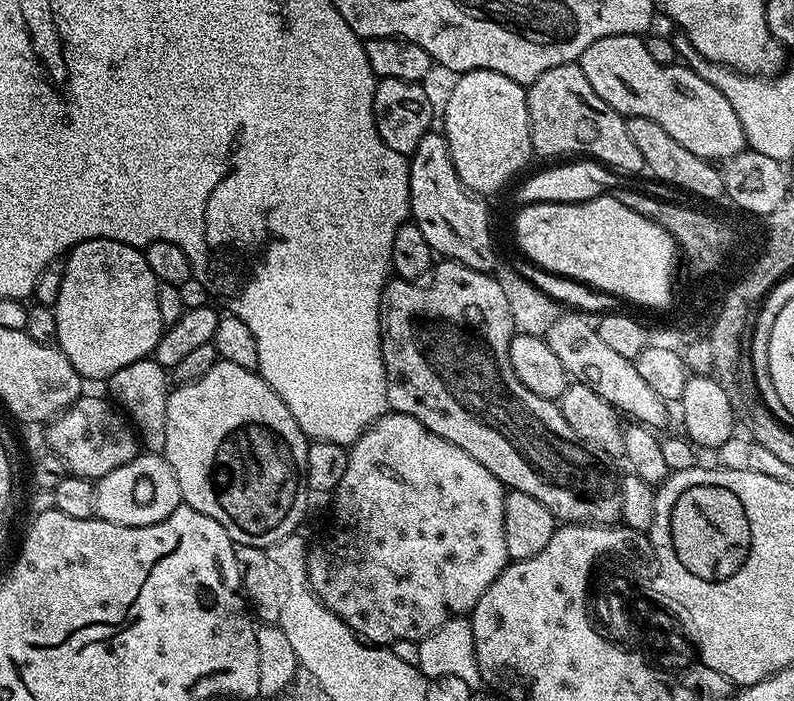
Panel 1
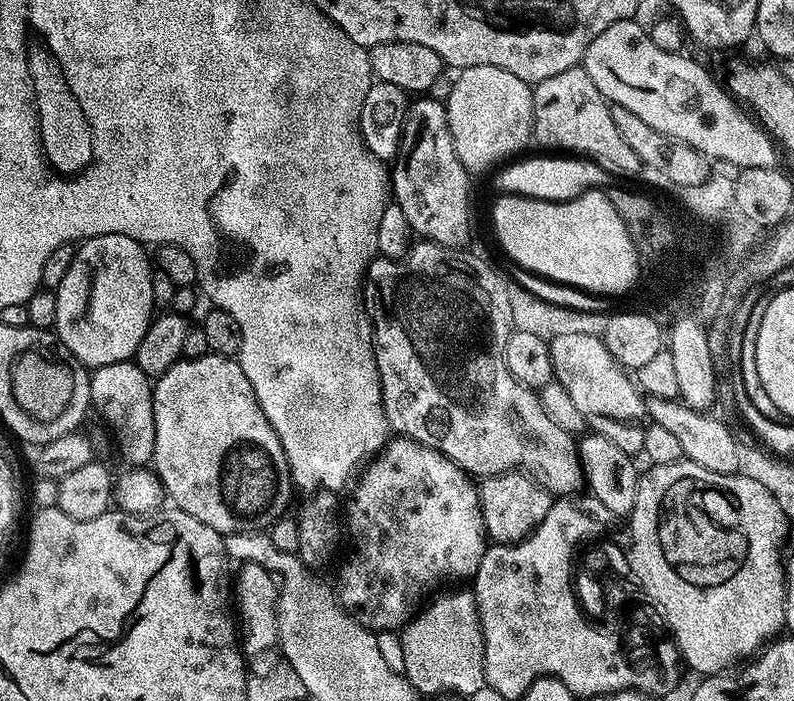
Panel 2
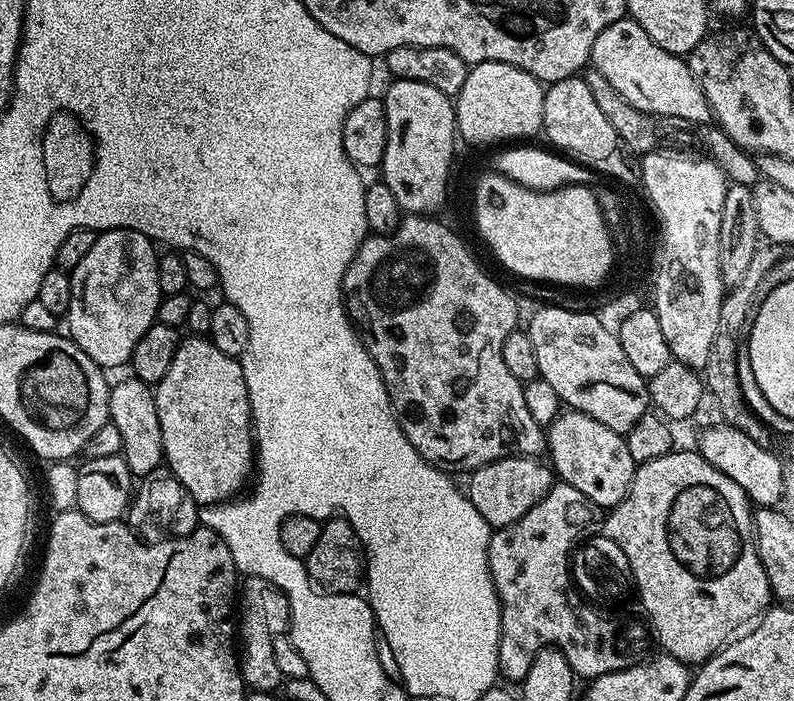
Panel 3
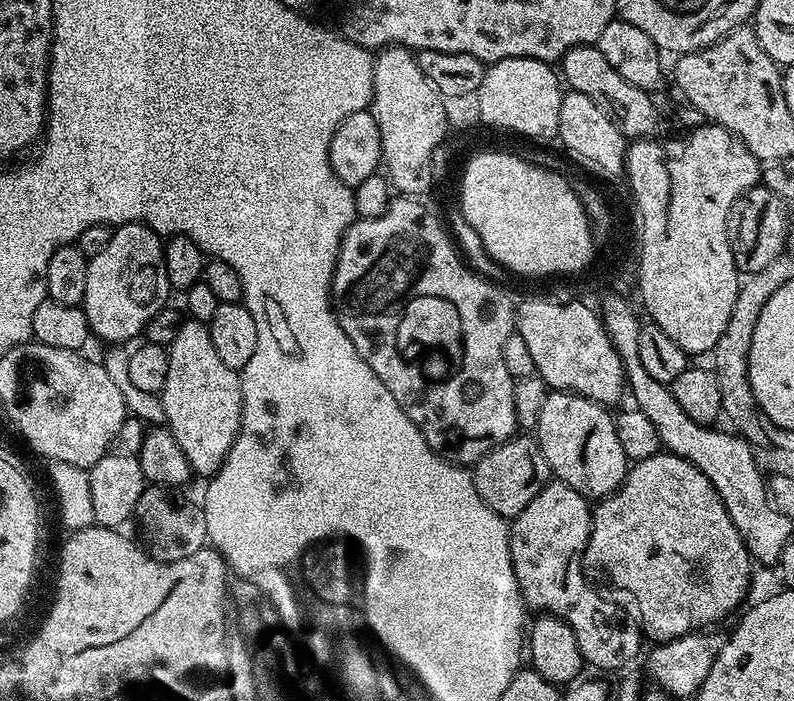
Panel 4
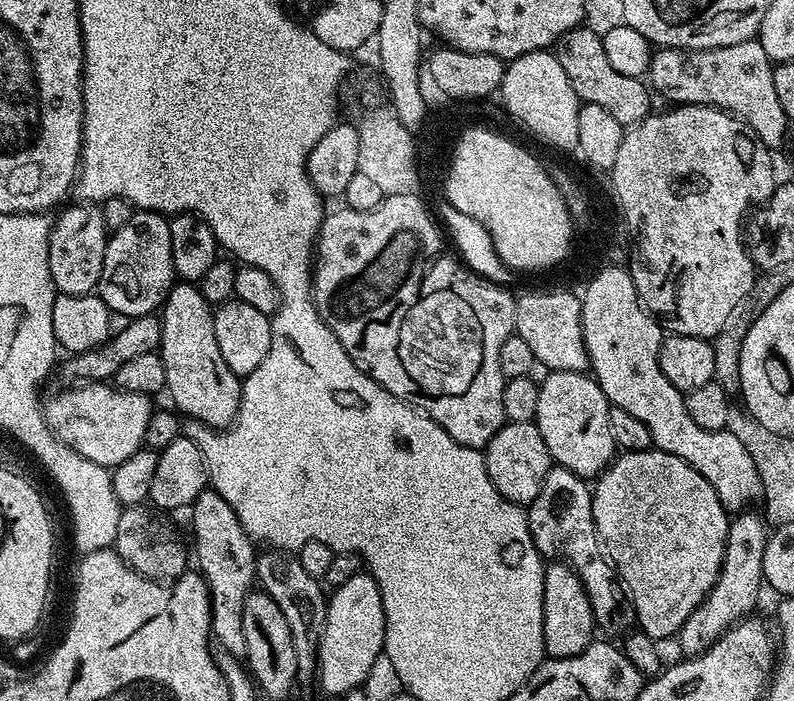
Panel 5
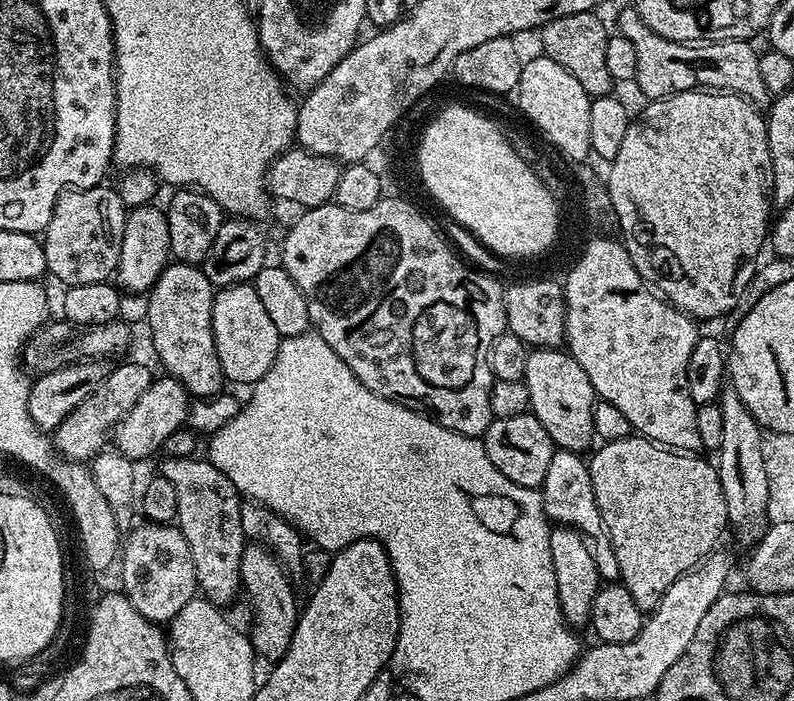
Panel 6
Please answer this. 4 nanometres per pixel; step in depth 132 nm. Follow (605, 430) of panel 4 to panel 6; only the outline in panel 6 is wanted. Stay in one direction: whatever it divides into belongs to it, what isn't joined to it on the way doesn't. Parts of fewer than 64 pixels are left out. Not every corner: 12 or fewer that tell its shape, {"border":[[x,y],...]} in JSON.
{"border":[[532,348],[531,415],[557,449],[583,453],[598,397],[560,348]]}

